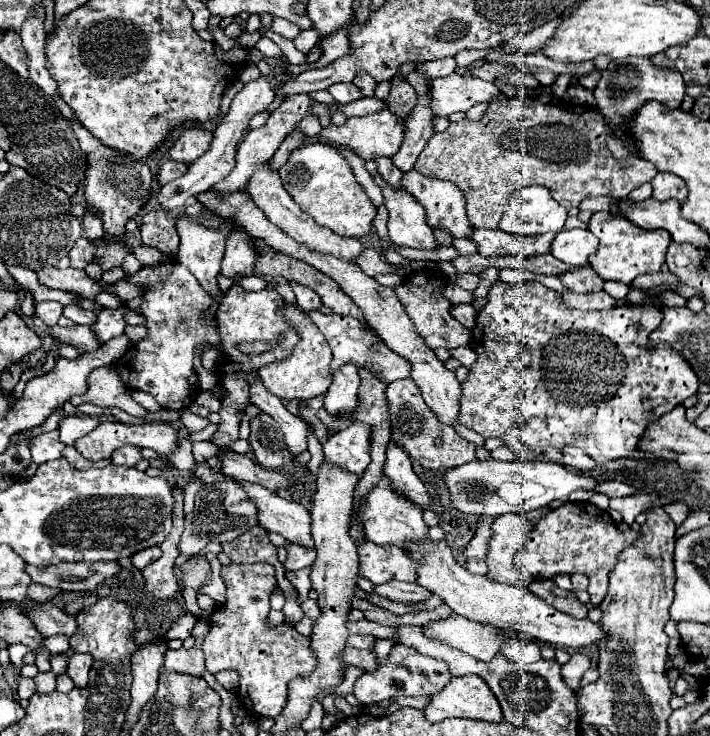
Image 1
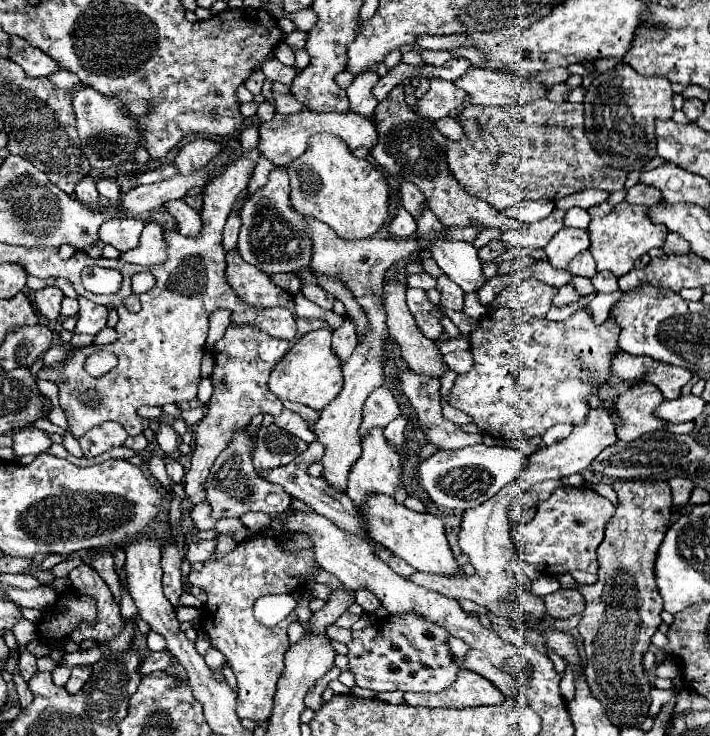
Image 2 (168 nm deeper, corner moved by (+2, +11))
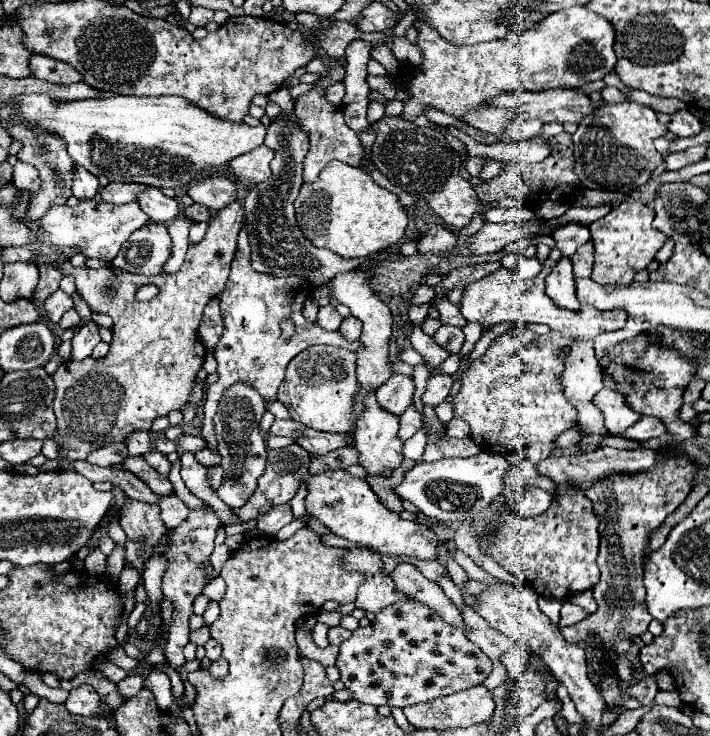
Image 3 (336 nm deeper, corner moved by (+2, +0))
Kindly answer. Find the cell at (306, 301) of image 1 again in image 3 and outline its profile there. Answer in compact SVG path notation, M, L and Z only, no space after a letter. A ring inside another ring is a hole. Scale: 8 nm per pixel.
M327 304L323 308L319 308L319 314L317 314L317 322L323 330L337 330L343 322L343 316L335 310L333 304Z

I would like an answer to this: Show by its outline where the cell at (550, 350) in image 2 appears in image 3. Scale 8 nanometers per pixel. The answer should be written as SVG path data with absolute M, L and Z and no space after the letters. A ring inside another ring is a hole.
M513 326L505 334L497 336L487 352L471 362L471 368L461 378L461 390L453 398L455 404L455 418L461 418L471 428L471 438L479 444L485 452L493 450L495 454L509 454L509 452L523 451L525 446L541 442L553 444L559 434L571 428L577 422L577 412L567 400L563 398L563 388L559 382L559 374L563 364L555 356L559 348L571 344L569 338L563 338L561 332L547 332L543 336L529 332L525 326Z

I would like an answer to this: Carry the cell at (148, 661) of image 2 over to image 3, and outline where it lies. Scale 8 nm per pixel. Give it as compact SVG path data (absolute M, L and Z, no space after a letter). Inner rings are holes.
M129 674L125 680L121 680L117 684L117 688L119 688L119 694L123 698L131 698L131 696L135 696L143 688L143 678L139 674Z

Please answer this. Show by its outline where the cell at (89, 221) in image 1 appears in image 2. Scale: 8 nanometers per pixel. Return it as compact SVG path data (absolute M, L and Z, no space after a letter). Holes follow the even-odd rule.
M87 175L83 177L77 187L75 187L75 195L81 203L85 205L97 205L99 203L99 193L97 193L97 187L95 187L95 181Z

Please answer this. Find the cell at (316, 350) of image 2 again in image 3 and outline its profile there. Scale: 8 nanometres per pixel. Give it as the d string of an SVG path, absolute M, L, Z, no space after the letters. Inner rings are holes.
M311 346L297 354L287 366L277 398L287 406L289 418L319 432L345 434L355 428L353 398L359 392L355 352L335 346Z

